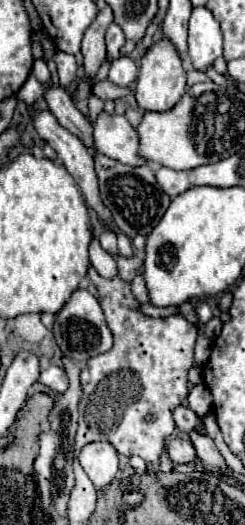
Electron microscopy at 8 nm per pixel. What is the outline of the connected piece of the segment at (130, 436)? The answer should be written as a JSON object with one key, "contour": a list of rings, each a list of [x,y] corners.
{"contour":[[[94,267],[88,269],[88,277],[92,285],[98,289],[98,301],[104,309],[106,321],[114,333],[114,347],[108,353],[92,357],[82,369],[82,387],[84,395],[80,401],[80,425],[76,433],[76,455],[82,445],[90,441],[110,441],[116,451],[122,455],[140,455],[148,461],[148,471],[158,471],[160,453],[164,451],[164,441],[174,431],[172,409],[180,405],[188,395],[188,371],[194,367],[194,341],[196,341],[196,325],[186,321],[182,315],[168,317],[146,317],[140,313],[140,303],[132,295],[132,287],[128,281],[122,281],[118,275],[106,279],[96,273]]]}

